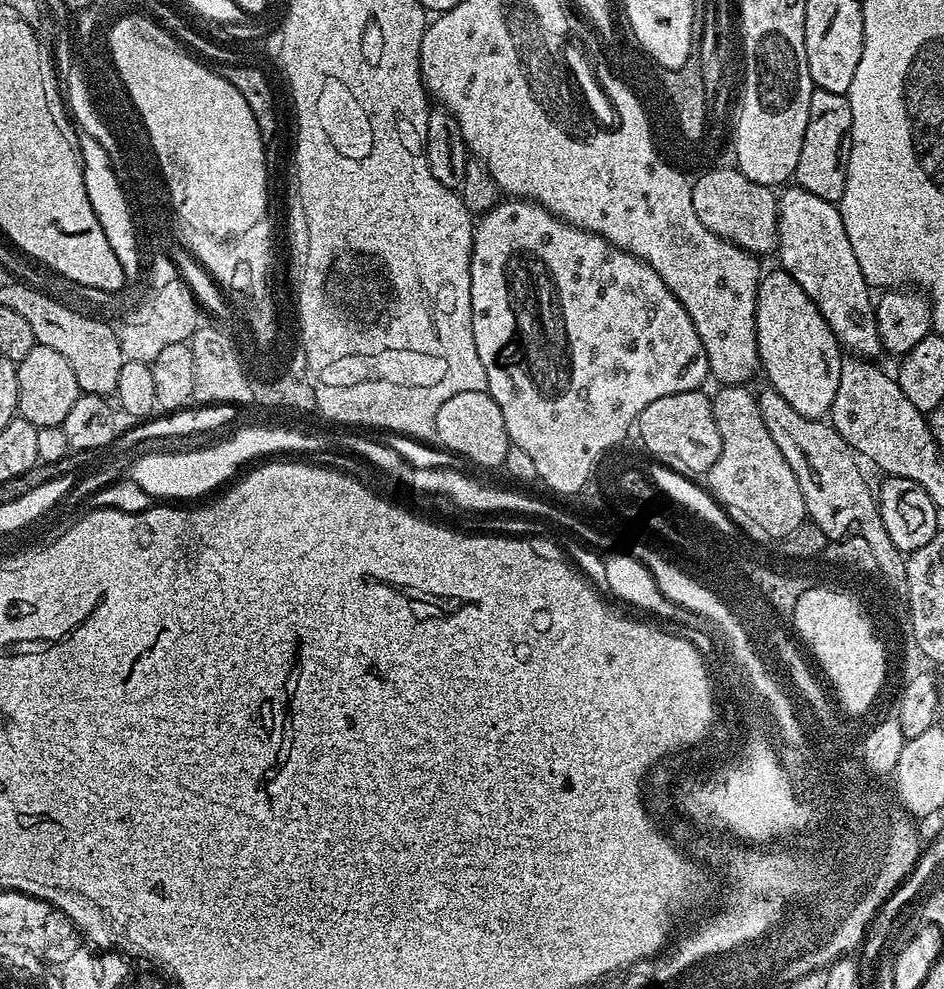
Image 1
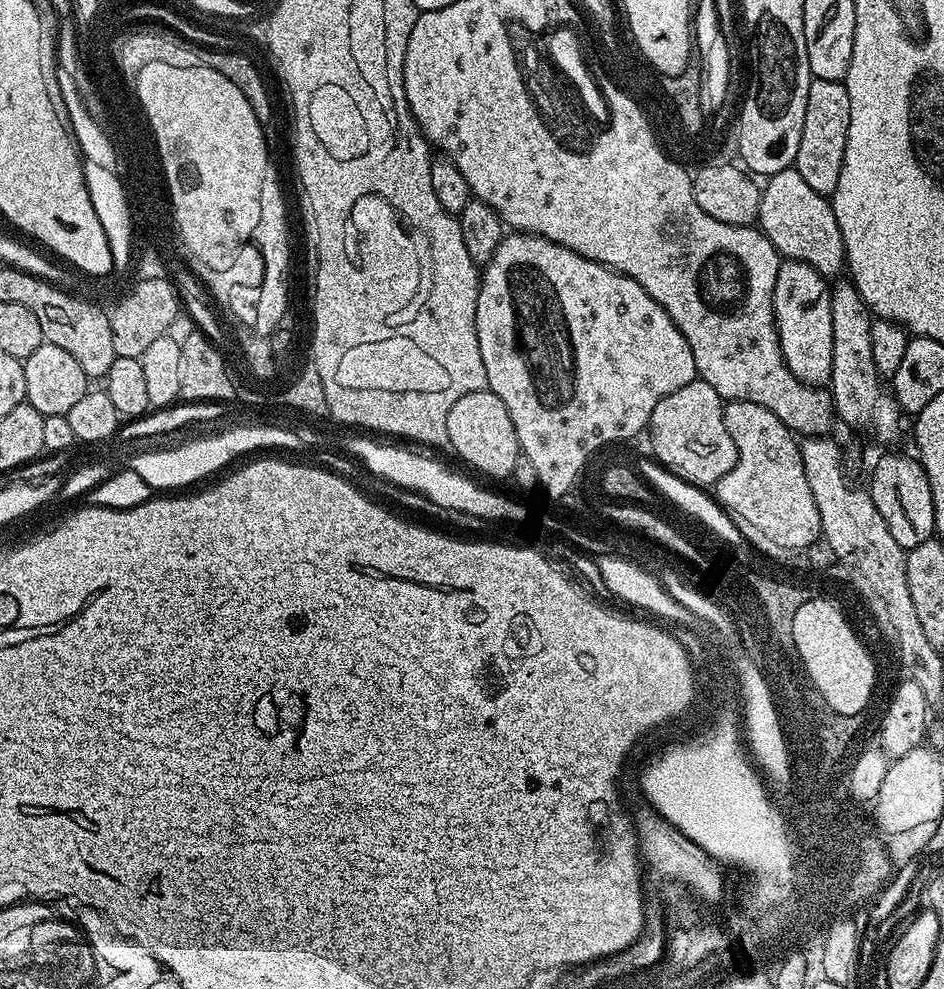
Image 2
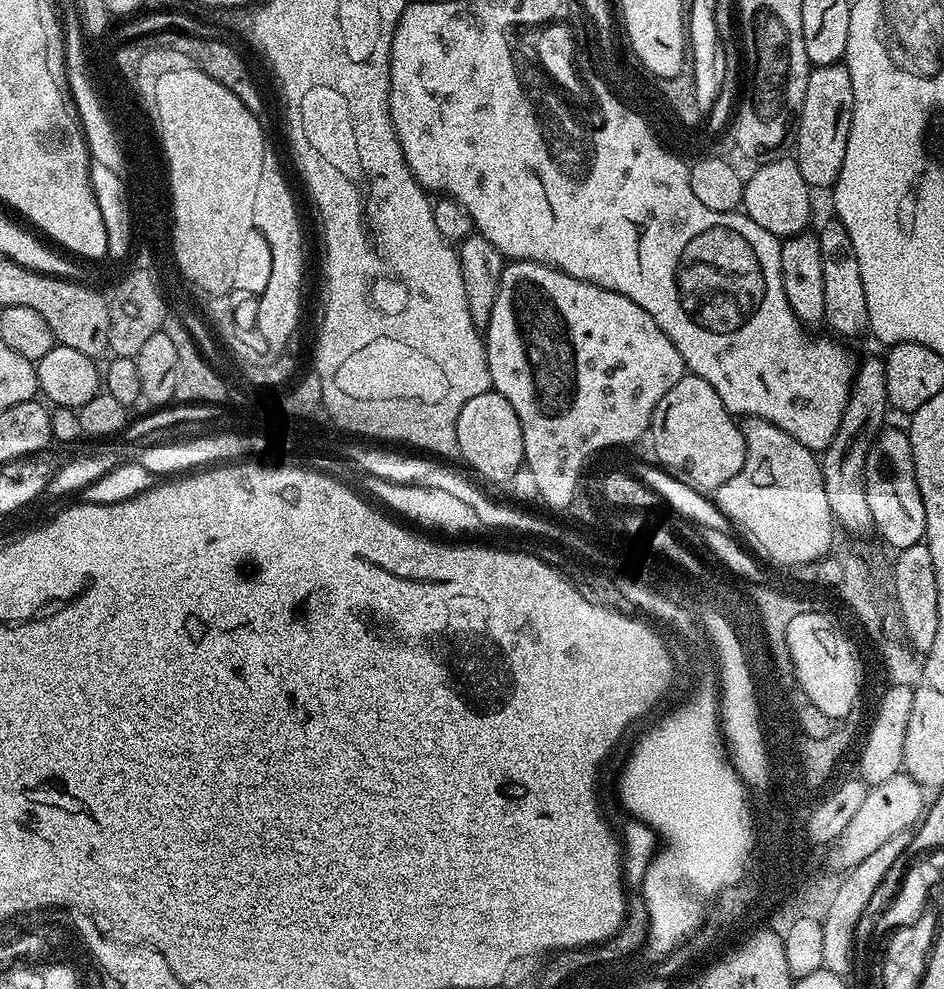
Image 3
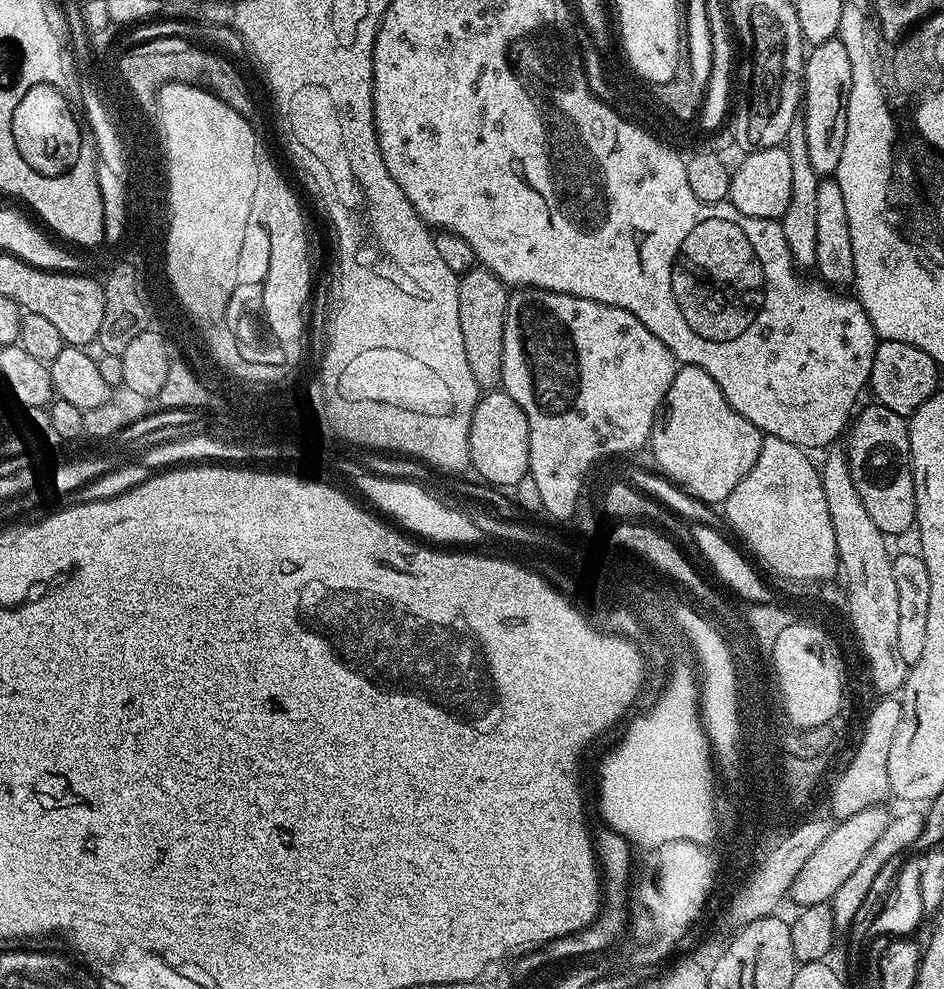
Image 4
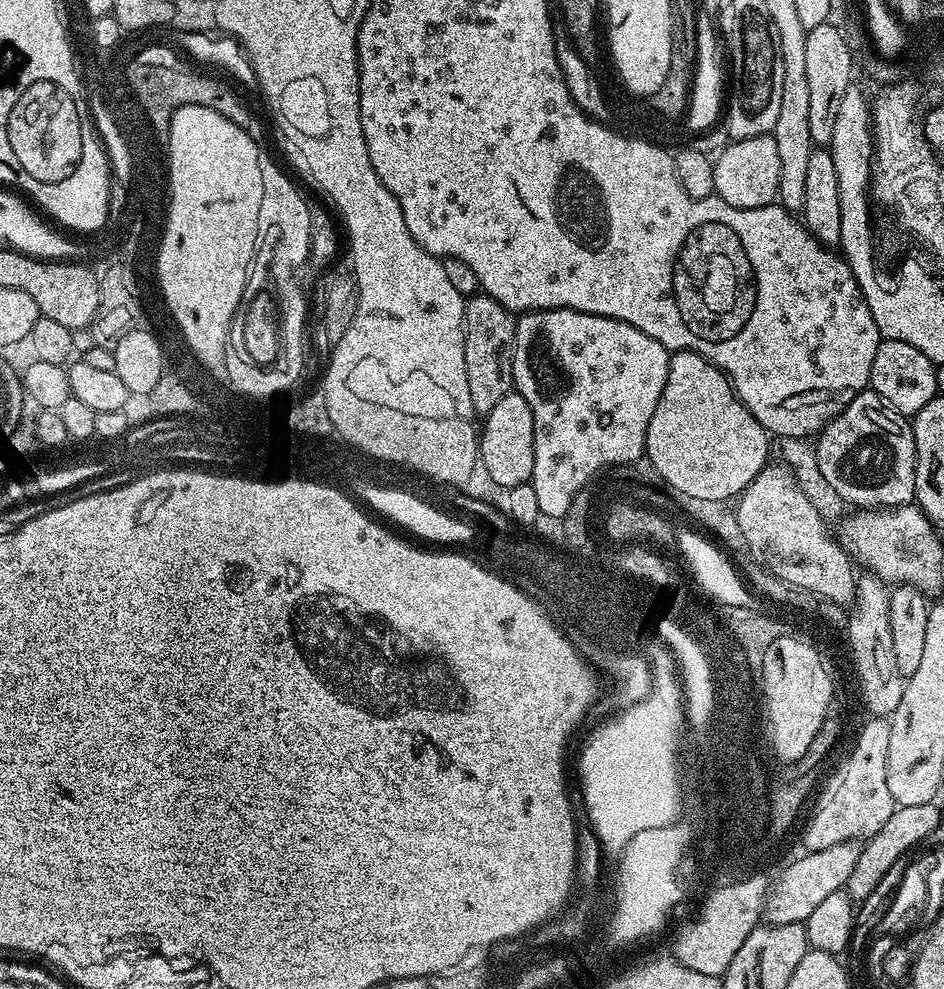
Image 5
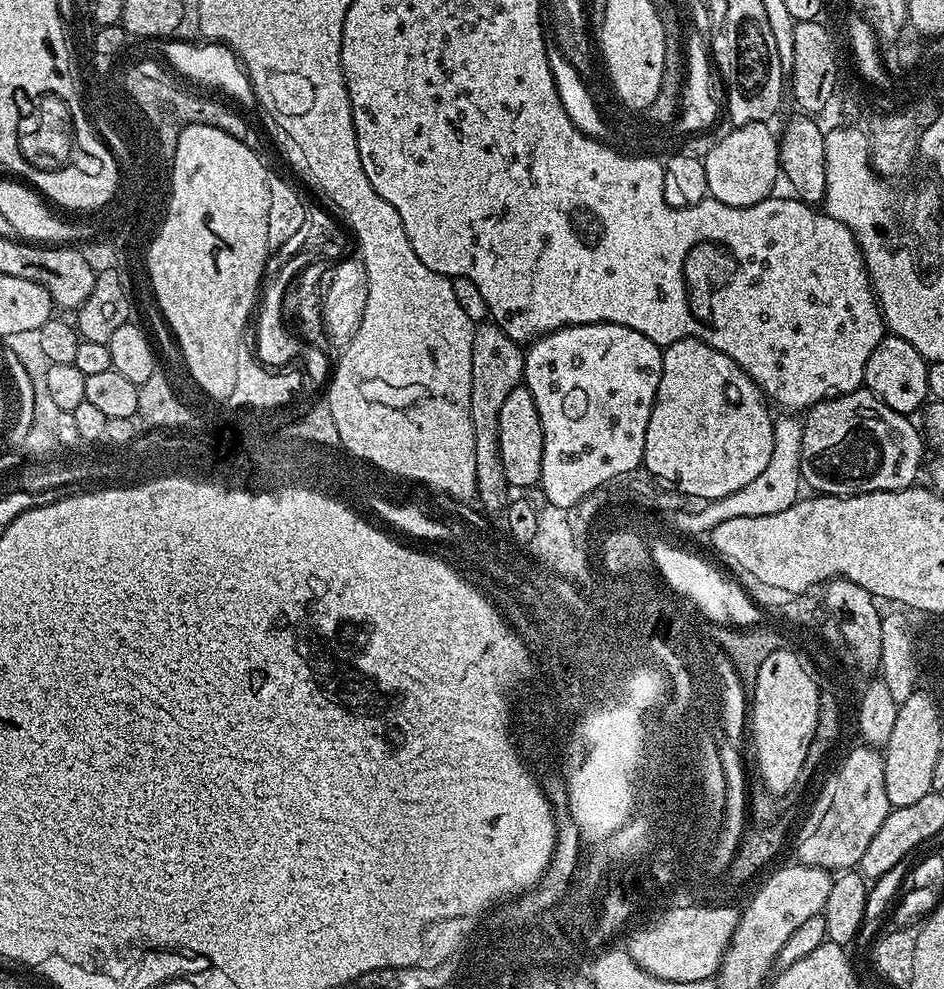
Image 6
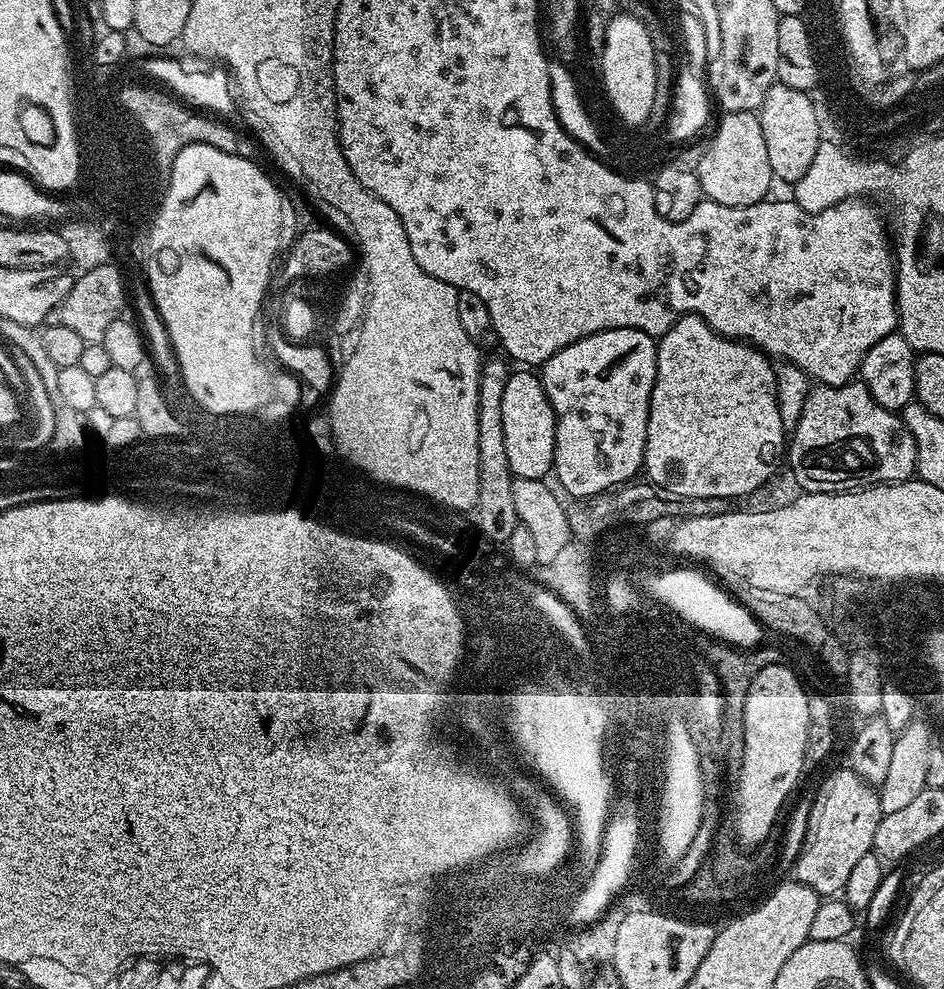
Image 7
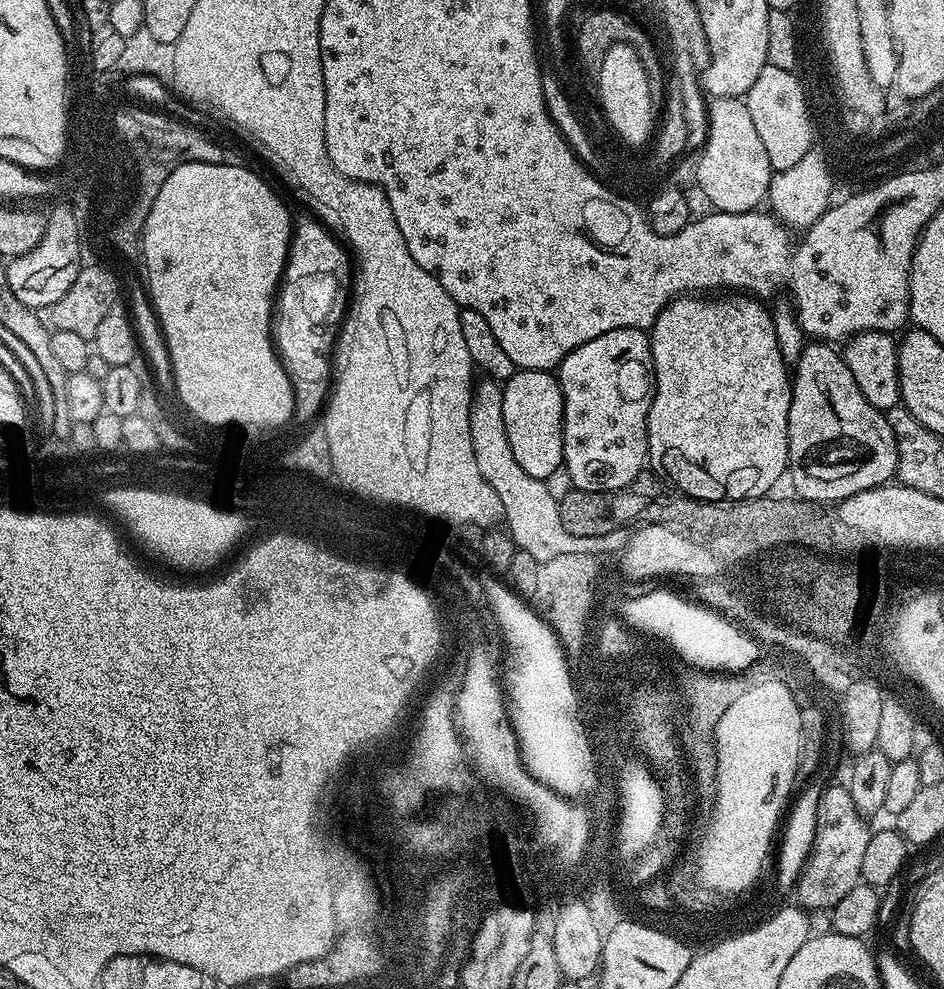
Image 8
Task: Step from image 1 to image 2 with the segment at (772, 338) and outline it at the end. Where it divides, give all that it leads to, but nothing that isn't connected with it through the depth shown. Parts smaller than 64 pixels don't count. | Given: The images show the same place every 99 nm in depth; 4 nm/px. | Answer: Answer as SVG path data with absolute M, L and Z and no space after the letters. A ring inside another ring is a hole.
M781 259L778 278L774 278L772 313L776 319L776 333L784 355L784 365L802 384L824 386L832 378L834 350L834 322L830 318L832 289L829 281L814 266L801 260Z

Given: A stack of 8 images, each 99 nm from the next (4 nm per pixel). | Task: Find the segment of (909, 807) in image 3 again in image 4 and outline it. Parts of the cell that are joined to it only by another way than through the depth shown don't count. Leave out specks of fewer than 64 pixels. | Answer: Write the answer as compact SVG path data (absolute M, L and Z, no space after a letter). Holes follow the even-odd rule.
M877 806L867 808L853 816L845 816L833 827L835 833L830 840L822 842L822 846L807 859L805 866L798 872L794 878L790 891L790 900L796 903L796 906L807 906L810 904L823 904L831 901L834 890L858 870L858 862L862 862L864 855L870 851L870 846L878 842L882 830L886 830L890 819L890 812L887 807Z

